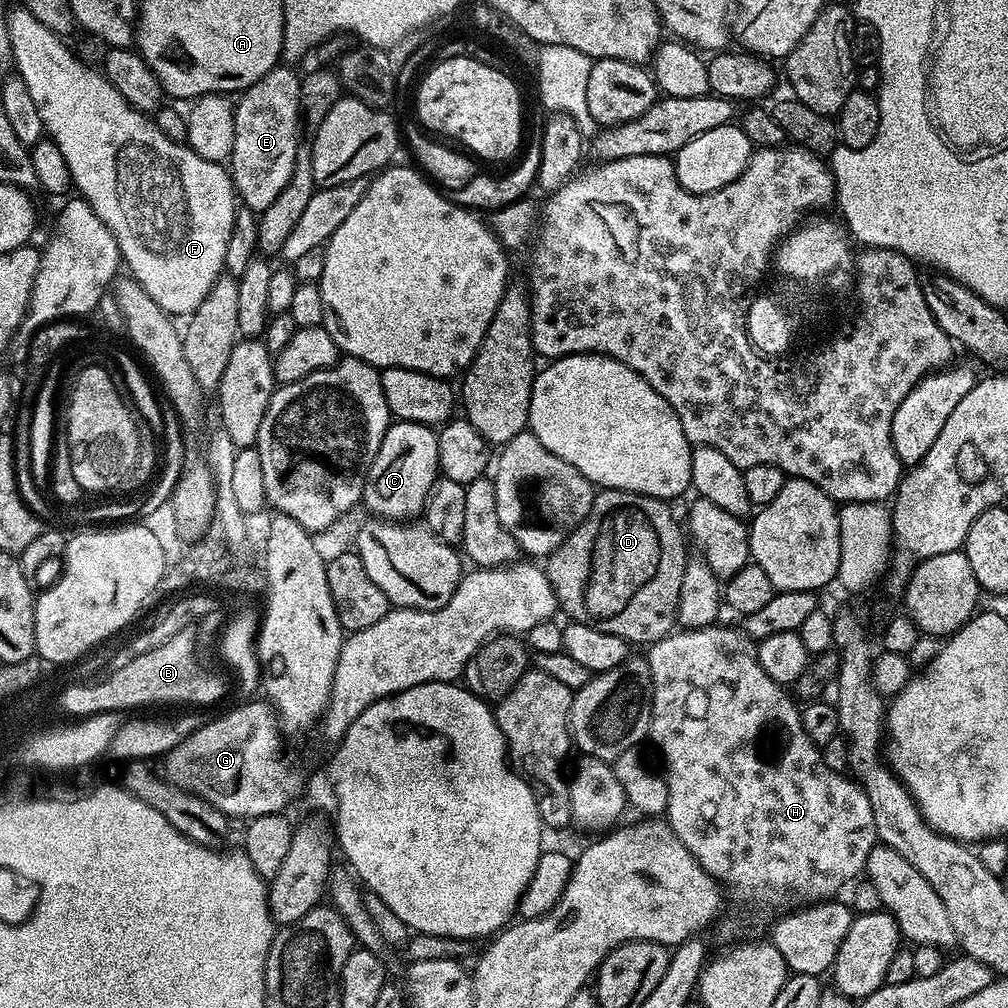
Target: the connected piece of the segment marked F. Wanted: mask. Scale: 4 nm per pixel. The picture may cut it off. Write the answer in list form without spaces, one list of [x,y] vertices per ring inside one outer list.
[[[12,6],[7,9],[7,13],[15,71],[22,78],[22,82],[26,82],[26,90],[30,90],[30,98],[34,98],[34,106],[38,106],[38,114],[42,114],[45,133],[56,143],[58,150],[62,150],[62,154],[66,158],[66,166],[72,175],[75,191],[80,191],[77,193],[87,200],[90,207],[98,214],[98,218],[102,218],[102,222],[112,232],[112,237],[116,239],[116,245],[120,247],[123,263],[126,268],[128,264],[129,270],[132,271],[129,272],[131,279],[140,283],[146,290],[146,294],[150,294],[150,298],[154,298],[154,302],[158,302],[160,309],[169,314],[193,313],[225,271],[226,242],[230,242],[230,230],[234,226],[234,214],[238,207],[238,197],[229,169],[223,163],[200,158],[192,148],[184,144],[170,142],[170,138],[166,138],[166,134],[162,134],[162,130],[158,130],[158,126],[145,113],[129,106],[126,98],[122,98],[122,94],[118,94],[118,90],[109,82],[107,76],[99,71],[96,73],[82,64],[75,54],[60,41],[63,39],[46,26],[42,26],[42,22],[38,22],[38,18],[34,18],[34,14],[30,14],[30,10]]]

